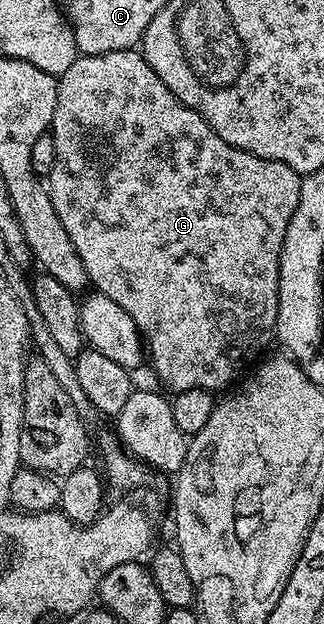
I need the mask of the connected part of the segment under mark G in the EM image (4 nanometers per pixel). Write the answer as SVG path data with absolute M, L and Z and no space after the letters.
M125 48L124 50L116 50L108 54L96 54L95 56L83 56L79 54L75 58L75 61L72 62L72 66L69 66L68 70L64 70L64 72L57 77L57 81L58 93L56 94L56 110L54 111L54 117L50 123L49 130L49 135L53 136L56 142L56 166L52 166L52 174L48 178L48 191L52 206L56 206L56 214L60 214L60 222L64 222L64 230L68 230L68 238L72 238L72 242L76 246L76 254L80 254L80 262L84 262L84 270L88 270L90 284L93 285L97 291L104 293L108 298L112 298L112 302L116 302L116 306L128 310L128 314L136 322L138 332L141 334L144 341L144 348L148 353L148 364L154 367L154 372L158 375L159 382L163 384L163 386L161 385L163 389L171 388L171 393L177 394L184 390L192 390L193 388L219 390L218 388L224 387L225 384L231 383L230 385L233 385L235 381L263 355L262 347L264 347L269 340L272 340L272 337L275 335L274 327L276 326L276 314L278 313L280 250L284 246L284 234L288 230L288 222L292 222L292 214L300 202L302 176L296 170L292 170L292 166L284 166L284 162L280 162L279 160L265 160L256 154L245 152L236 146L232 146L228 142L224 142L224 138L220 138L220 134L216 134L212 130L212 126L208 126L208 122L203 116L196 114L196 110L184 106L175 98L172 94L172 90L168 90L168 86L164 86L164 82L156 74L156 70L152 70L152 66L148 66L148 62L143 58L141 51L133 48Z

